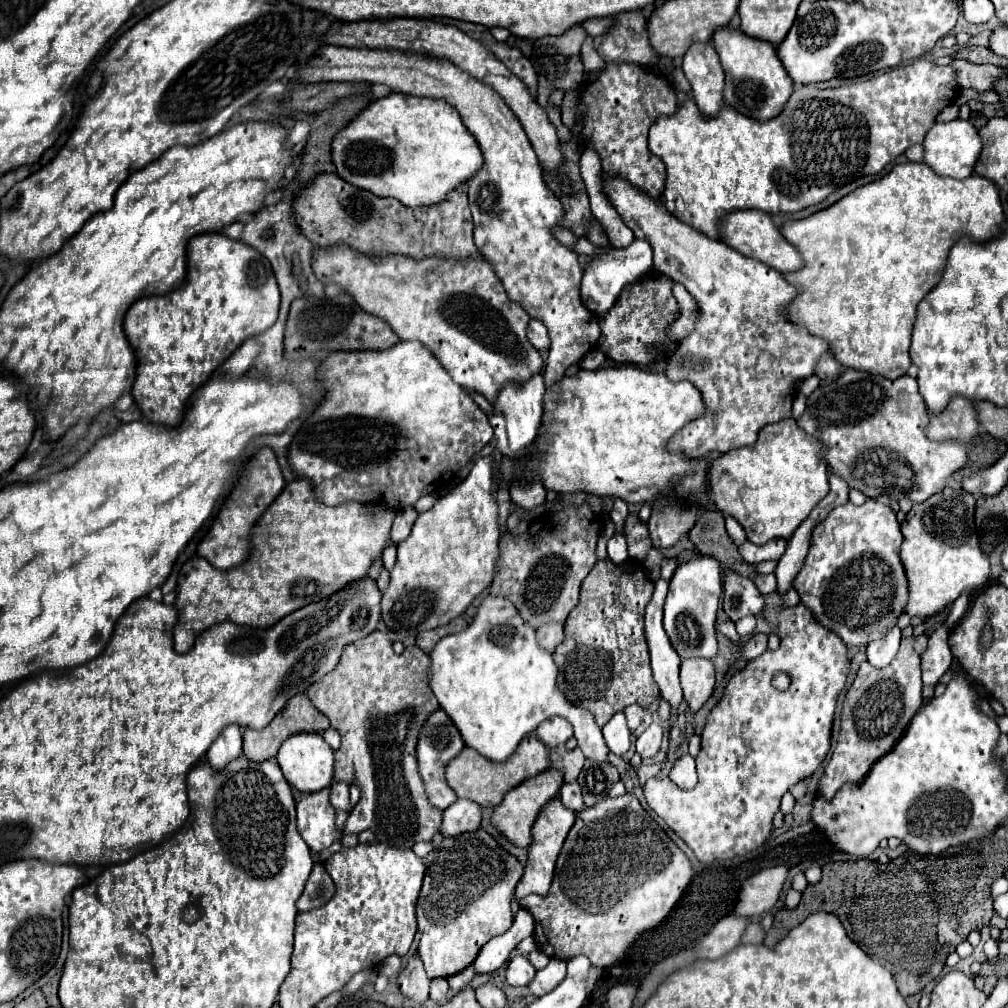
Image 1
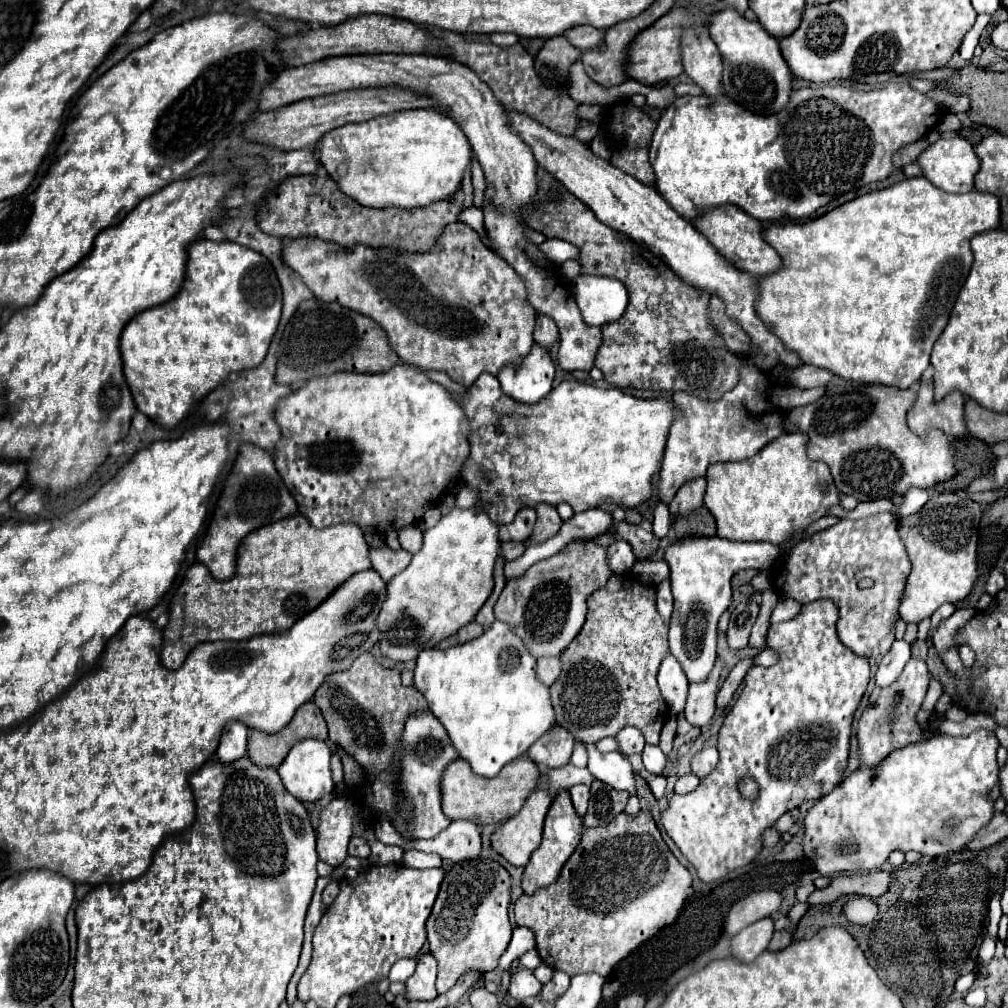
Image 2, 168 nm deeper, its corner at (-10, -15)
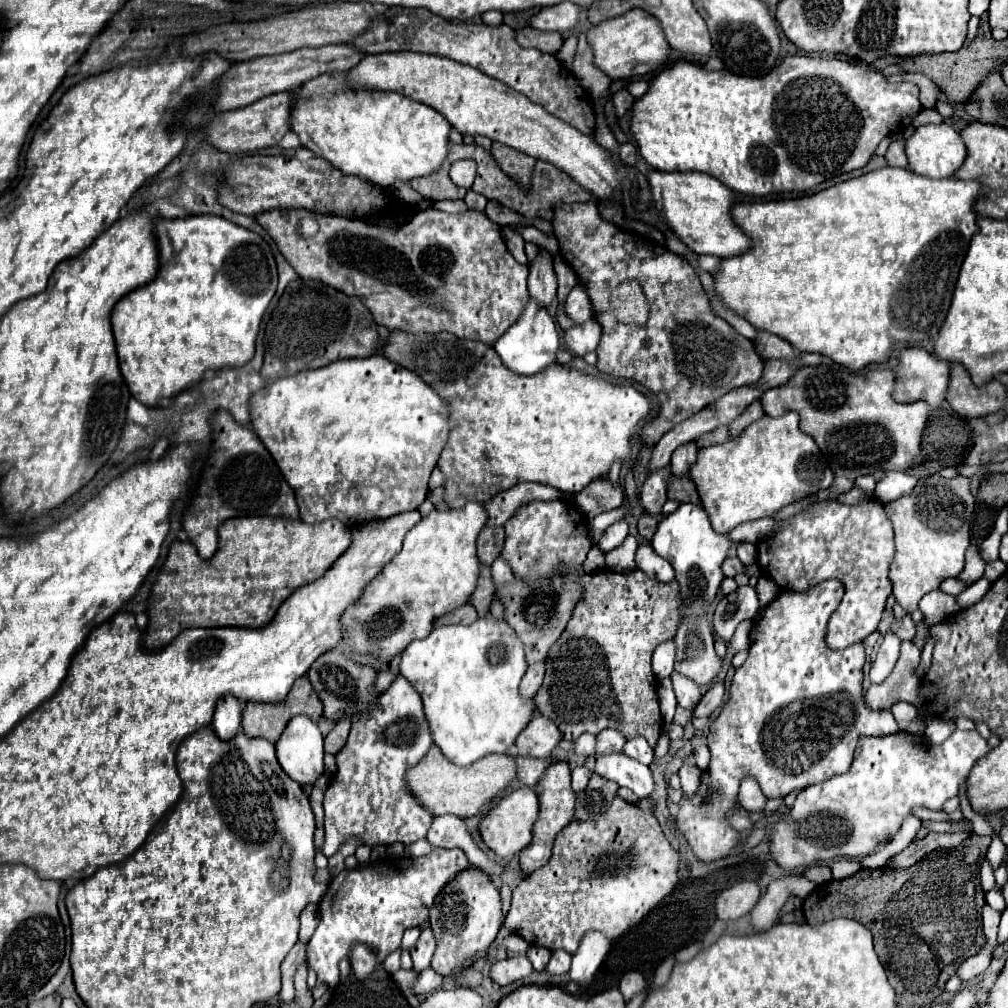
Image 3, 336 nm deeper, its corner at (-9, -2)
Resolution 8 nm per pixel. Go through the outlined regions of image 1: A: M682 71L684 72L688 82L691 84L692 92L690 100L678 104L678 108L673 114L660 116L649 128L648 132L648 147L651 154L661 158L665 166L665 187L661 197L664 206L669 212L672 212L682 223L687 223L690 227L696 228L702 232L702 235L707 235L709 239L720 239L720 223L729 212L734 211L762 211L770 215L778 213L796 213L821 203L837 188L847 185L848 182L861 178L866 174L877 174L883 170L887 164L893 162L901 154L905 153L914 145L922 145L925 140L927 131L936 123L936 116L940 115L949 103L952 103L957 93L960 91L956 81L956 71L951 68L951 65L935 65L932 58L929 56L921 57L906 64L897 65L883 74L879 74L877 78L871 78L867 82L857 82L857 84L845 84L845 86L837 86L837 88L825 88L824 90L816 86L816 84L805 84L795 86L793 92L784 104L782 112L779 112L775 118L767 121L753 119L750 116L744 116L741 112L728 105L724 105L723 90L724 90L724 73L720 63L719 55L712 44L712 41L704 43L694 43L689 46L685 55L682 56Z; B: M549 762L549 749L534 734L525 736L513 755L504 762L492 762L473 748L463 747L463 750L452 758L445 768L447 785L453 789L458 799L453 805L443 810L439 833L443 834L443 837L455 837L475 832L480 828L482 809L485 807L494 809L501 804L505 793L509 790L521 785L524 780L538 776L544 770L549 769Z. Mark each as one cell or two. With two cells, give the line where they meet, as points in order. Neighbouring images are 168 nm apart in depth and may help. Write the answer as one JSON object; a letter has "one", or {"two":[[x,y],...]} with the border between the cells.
{"A":{"two":[[693,98],[695,105],[709,116],[714,115],[723,104]]},"B":{"two":[[458,799],[470,799],[482,808]]}}

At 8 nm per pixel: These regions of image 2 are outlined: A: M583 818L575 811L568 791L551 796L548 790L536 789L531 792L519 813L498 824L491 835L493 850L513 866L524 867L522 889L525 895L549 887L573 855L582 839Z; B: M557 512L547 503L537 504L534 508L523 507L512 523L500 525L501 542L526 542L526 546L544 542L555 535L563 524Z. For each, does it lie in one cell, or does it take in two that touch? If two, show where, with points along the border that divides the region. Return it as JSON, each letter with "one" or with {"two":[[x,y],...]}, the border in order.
{"A":{"two":[[554,796],[543,820],[540,842],[532,851],[524,867]]},"B":{"two":[[534,508],[535,522],[533,533],[526,542]]}}

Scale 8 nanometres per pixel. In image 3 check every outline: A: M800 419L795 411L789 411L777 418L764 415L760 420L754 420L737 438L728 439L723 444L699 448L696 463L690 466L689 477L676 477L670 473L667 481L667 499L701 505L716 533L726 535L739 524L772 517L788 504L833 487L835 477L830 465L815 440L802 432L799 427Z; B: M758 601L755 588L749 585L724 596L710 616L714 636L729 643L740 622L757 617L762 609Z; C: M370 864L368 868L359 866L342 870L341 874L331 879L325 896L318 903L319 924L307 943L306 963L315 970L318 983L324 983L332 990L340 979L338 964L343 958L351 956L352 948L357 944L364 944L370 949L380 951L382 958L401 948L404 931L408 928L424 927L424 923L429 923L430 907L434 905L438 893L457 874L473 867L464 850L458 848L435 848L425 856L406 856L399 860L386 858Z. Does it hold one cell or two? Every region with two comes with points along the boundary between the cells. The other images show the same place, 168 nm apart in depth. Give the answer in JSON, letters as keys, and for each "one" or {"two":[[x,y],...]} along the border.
{"A":{"two":[[688,477],[695,486],[701,504]]},"B":"one","C":"one"}

